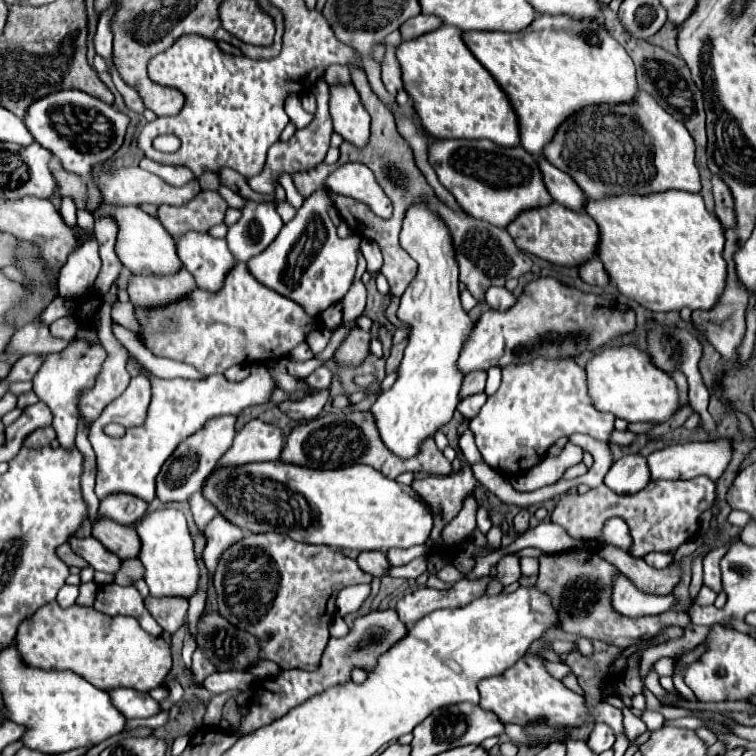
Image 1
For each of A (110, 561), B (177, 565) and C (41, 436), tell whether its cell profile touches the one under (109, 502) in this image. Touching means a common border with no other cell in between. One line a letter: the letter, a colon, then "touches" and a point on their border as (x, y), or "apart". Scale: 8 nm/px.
A: apart
B: touches (141, 517)
C: apart

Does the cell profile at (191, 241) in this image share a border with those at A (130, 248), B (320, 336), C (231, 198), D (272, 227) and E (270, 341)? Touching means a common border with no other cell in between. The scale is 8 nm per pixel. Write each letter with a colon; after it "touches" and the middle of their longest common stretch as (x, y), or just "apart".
A: touches (177, 253)
B: apart
C: apart
D: touches (230, 250)
E: touches (221, 285)

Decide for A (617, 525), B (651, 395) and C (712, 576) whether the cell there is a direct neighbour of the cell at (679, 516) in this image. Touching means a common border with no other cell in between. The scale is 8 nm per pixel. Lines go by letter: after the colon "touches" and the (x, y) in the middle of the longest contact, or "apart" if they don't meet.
A: touches (625, 524)
B: apart
C: apart

